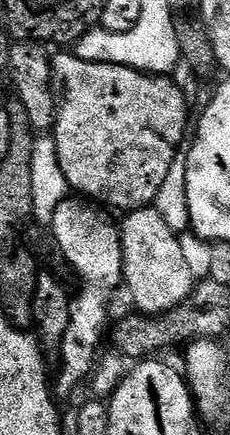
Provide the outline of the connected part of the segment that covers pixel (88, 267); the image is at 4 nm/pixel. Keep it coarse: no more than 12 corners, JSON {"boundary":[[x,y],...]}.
{"boundary":[[81,197],[49,226],[83,286],[53,381],[58,398],[92,374],[122,286],[120,228]]}

